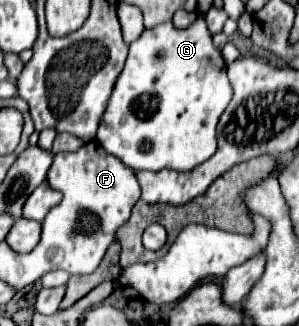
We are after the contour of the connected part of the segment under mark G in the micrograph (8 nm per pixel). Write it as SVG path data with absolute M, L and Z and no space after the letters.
M198 17L186 29L162 23L154 29L146 29L142 37L130 45L130 55L114 85L96 139L104 151L116 155L132 169L190 171L216 153L216 125L230 99L232 87L226 77L226 63L212 45L212 35L206 29L204 17Z

